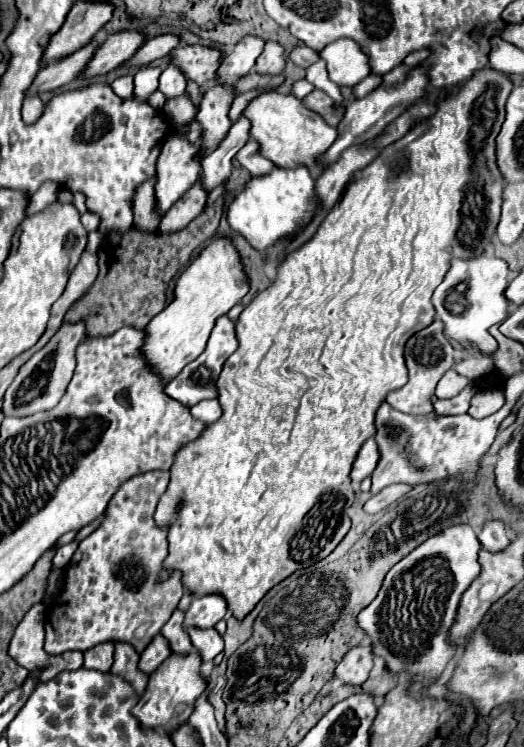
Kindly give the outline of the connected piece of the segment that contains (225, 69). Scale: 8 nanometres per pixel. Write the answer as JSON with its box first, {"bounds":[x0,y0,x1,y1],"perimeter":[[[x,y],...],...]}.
{"bounds":[216,35,264,85],"perimeter":[[[252,35],[242,37],[240,43],[236,43],[228,51],[228,55],[222,59],[216,83],[234,85],[236,79],[248,75],[252,71],[252,67],[256,65],[256,59],[262,53],[262,49],[264,49],[262,37],[252,37]]]}

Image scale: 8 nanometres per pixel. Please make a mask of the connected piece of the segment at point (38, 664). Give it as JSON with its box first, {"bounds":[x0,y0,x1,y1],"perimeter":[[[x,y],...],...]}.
{"bounds":[8,603,82,682],"perimeter":[[[42,603],[34,605],[16,627],[8,647],[10,649],[8,655],[14,657],[18,665],[29,671],[41,672],[39,673],[41,682],[54,679],[62,671],[76,671],[82,667],[80,651],[70,651],[62,655],[48,655],[44,651],[45,618],[44,605]]]}

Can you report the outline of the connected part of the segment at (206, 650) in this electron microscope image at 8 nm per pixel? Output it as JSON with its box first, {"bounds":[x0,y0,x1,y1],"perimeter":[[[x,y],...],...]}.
{"bounds":[188,629,224,663],"perimeter":[[[188,629],[188,635],[198,655],[202,657],[202,663],[212,661],[224,649],[224,641],[216,629]]]}

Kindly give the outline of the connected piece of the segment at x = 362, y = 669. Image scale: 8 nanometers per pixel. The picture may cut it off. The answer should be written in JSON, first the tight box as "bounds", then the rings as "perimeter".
{"bounds":[334,645,372,685],"perimeter":[[[358,645],[346,653],[342,663],[336,667],[334,677],[348,685],[362,685],[372,669],[372,649],[370,645]]]}

